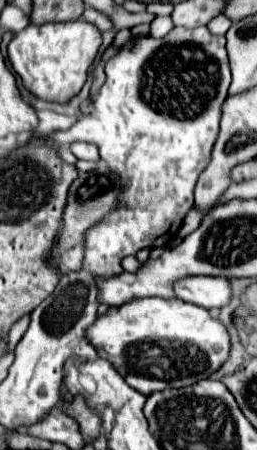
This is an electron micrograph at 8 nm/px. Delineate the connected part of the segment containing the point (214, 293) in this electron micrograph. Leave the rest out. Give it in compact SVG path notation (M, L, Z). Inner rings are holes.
M191 275L175 281L173 285L175 297L205 309L219 309L231 297L229 281L223 277L209 277L209 275Z

